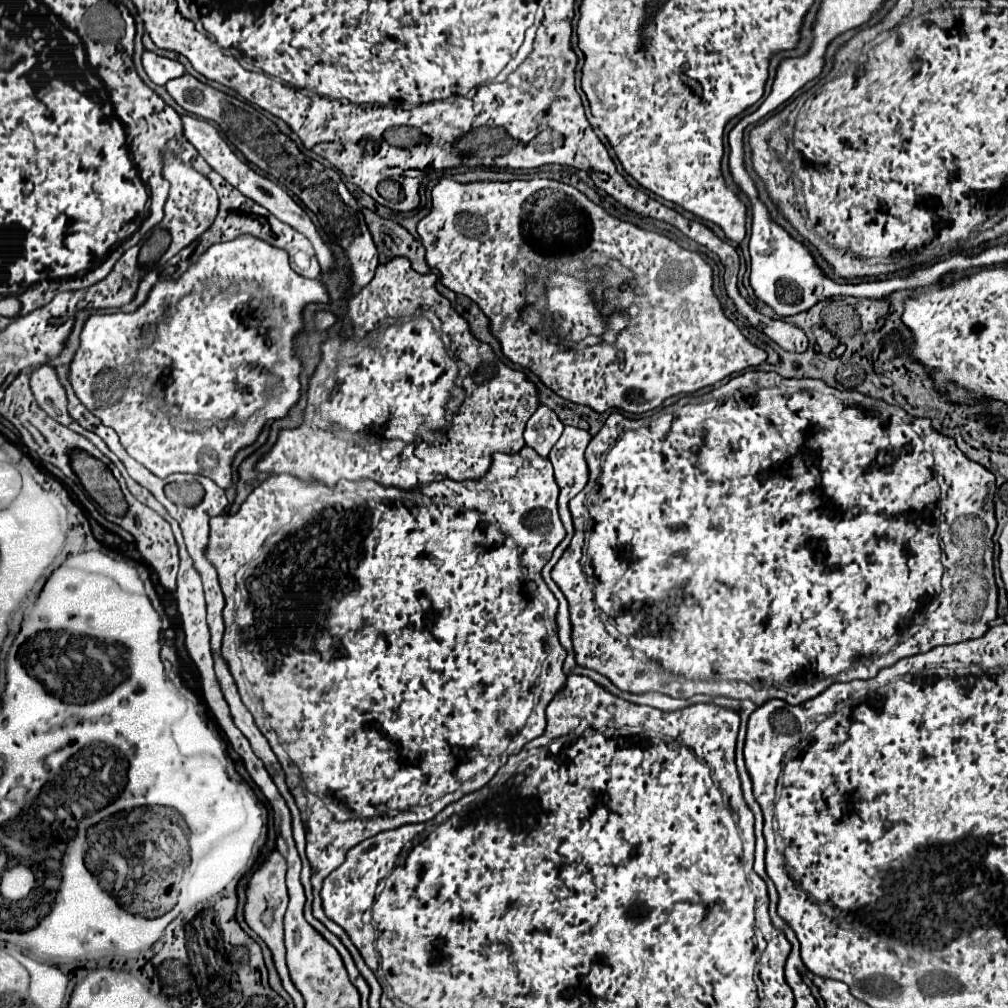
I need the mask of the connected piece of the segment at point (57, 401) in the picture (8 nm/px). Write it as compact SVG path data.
M39 366L39 370L35 370L29 378L33 396L37 400L37 404L59 424L71 428L73 432L79 432L81 436L91 438L91 432L81 428L77 422L71 420L71 416L67 414L67 396L63 386L57 380L55 368L53 366Z

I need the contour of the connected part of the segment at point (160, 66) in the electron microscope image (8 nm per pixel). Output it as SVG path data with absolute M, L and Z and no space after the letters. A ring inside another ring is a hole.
M153 52L143 54L143 68L151 82L155 84L167 84L173 78L179 78L185 74L185 66L179 60L169 60L163 56L157 56Z

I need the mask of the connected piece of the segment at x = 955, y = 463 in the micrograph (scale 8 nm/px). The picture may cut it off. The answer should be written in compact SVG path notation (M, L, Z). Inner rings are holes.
M753 370L731 378L721 388L703 396L685 396L675 404L665 406L651 418L629 420L623 414L613 412L599 434L591 438L585 454L591 470L589 484L569 502L575 533L551 576L565 594L569 610L575 610L579 602L591 602L593 584L589 584L581 566L587 528L587 558L591 560L595 574L594 600L597 607L603 610L601 621L609 634L595 640L593 632L587 634L581 632L581 626L573 626L575 658L581 666L605 674L619 690L633 694L661 692L673 698L721 694L739 700L749 698L757 706L779 698L797 706L819 696L819 692L827 690L835 682L871 680L881 668L891 666L905 656L927 652L939 644L979 638L989 630L987 624L997 618L997 586L993 578L991 540L997 528L993 512L995 476L977 462L965 458L955 440L935 432L927 418L911 418L905 410L889 406L883 400L871 400L859 392L839 392L823 380L789 380L781 378L777 372ZM655 634L663 634L663 638L659 638L659 654L655 654Z

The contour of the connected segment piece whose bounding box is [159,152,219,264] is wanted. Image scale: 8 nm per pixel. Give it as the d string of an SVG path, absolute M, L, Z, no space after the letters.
M165 152L165 156L163 156L163 178L171 184L171 188L169 188L169 198L165 204L165 218L161 220L159 228L169 230L173 240L171 240L171 246L167 248L167 252L161 256L161 264L165 264L179 250L183 250L183 246L189 246L205 230L209 230L211 224L215 222L217 208L219 208L219 198L217 198L217 192L211 186L209 178L205 178L195 168L185 164L177 154Z

